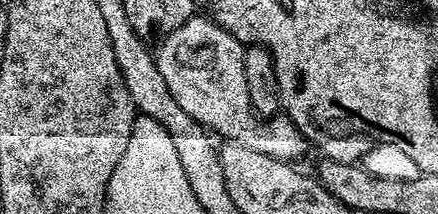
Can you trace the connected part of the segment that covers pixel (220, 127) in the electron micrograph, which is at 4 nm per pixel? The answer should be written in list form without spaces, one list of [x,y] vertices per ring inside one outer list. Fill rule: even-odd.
[[[195,16],[190,18],[180,28],[176,28],[172,33],[165,35],[162,42],[153,51],[154,63],[156,68],[160,68],[160,76],[164,76],[164,84],[176,96],[176,104],[188,112],[197,122],[202,123],[207,131],[215,135],[223,134],[223,139],[239,142],[241,146],[252,148],[261,154],[270,154],[273,158],[283,160],[295,160],[302,154],[304,139],[297,126],[285,116],[267,117],[265,120],[259,120],[256,117],[255,110],[250,105],[248,84],[245,83],[243,43],[237,42],[232,35],[220,24],[216,24],[214,19],[209,16]]]

